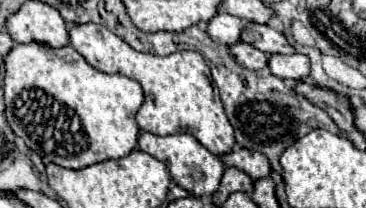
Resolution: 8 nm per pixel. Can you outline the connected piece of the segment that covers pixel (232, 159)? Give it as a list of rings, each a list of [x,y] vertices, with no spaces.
[[[236,148],[228,154],[222,154],[220,160],[222,160],[224,166],[234,166],[234,168],[246,172],[252,180],[258,180],[258,178],[264,178],[264,176],[270,174],[268,158],[260,152],[254,152],[254,150]]]

